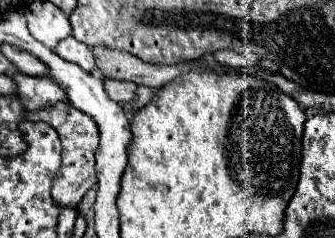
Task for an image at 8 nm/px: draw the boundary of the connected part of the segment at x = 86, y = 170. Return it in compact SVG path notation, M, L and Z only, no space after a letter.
M58 102L58 104L50 106L50 108L34 110L34 112L26 110L24 118L42 120L42 122L50 124L58 132L60 144L62 144L62 162L60 162L60 170L56 172L56 178L52 182L52 198L56 200L56 204L78 206L84 192L88 188L96 188L94 154L96 154L96 148L98 148L100 130L98 130L94 118L84 114L82 110L76 110L72 104L66 104L66 102Z

